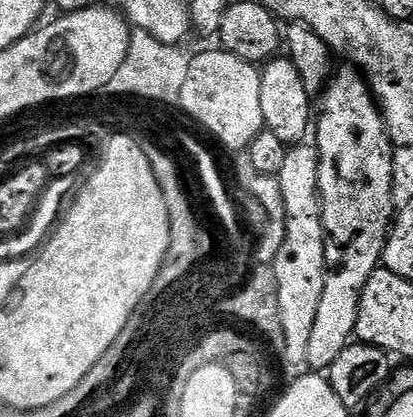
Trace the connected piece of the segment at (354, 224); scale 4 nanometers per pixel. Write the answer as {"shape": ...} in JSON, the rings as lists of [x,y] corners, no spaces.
{"shape":[[[340,66],[331,76],[322,96],[323,112],[318,112],[313,143],[319,151],[318,194],[322,225],[325,231],[326,275],[323,295],[315,315],[315,323],[307,347],[307,365],[315,371],[328,370],[354,336],[361,293],[382,262],[386,238],[397,213],[393,198],[393,174],[396,144],[391,144],[392,132],[372,92],[370,83],[354,66]]]}

